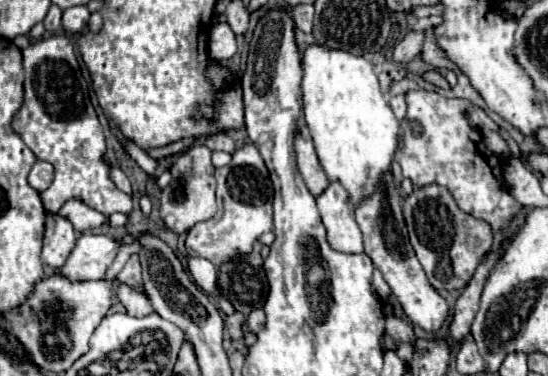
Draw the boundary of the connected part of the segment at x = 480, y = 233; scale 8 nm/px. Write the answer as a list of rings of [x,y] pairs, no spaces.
[[[429,184],[423,188],[415,186],[413,192],[405,196],[403,216],[417,260],[421,262],[429,284],[437,292],[465,288],[473,278],[475,268],[493,246],[493,230],[489,222],[477,220],[463,212],[453,200],[453,194],[439,184]]]

